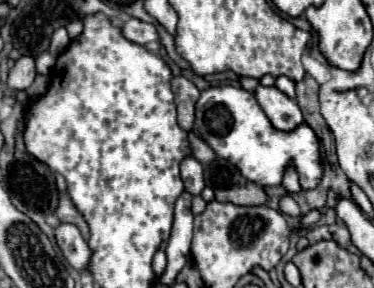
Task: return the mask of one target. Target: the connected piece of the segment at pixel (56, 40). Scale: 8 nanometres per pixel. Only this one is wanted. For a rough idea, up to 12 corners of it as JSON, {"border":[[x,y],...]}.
{"border":[[66,28],[52,34],[50,54],[58,56],[70,42]]}

